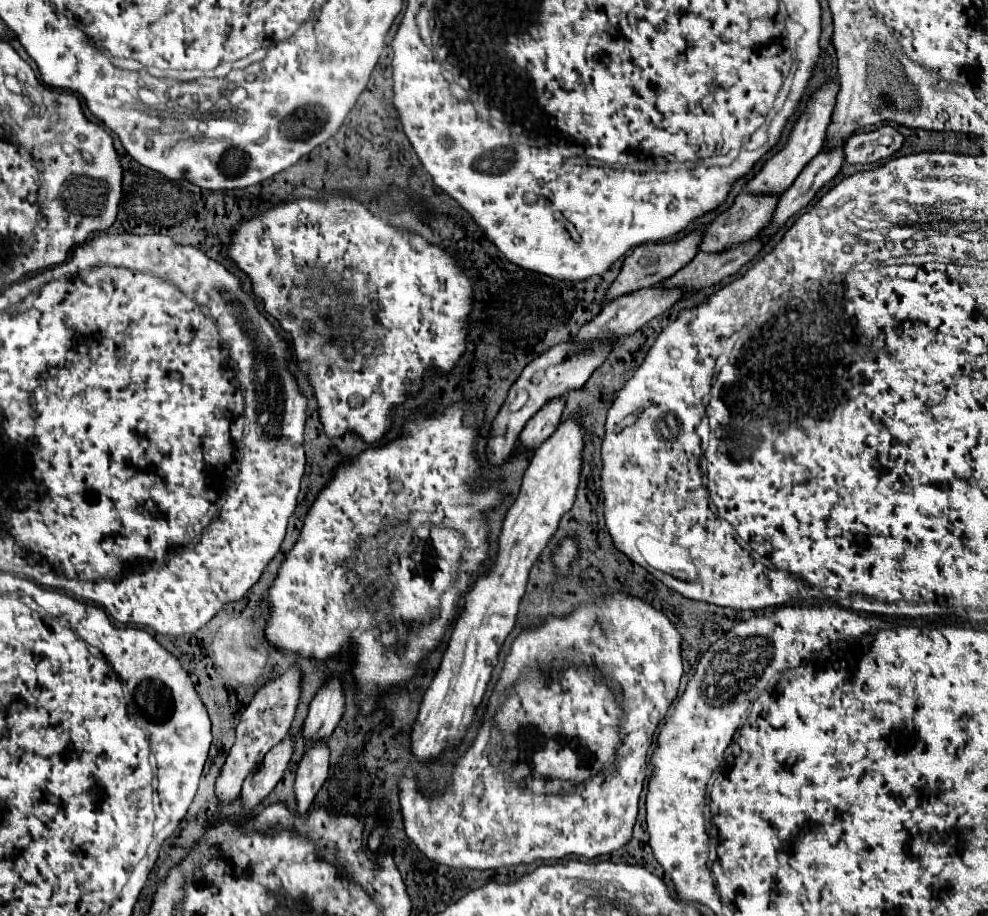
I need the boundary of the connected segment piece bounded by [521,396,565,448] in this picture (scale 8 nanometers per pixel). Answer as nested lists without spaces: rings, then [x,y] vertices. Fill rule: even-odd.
[[[565,396],[553,398],[547,402],[523,428],[521,432],[521,444],[523,448],[537,448],[541,442],[545,442],[553,430],[559,424],[559,418],[565,410]]]

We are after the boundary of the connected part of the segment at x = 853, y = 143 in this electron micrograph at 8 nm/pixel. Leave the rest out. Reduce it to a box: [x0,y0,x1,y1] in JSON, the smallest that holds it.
[845,124,903,164]

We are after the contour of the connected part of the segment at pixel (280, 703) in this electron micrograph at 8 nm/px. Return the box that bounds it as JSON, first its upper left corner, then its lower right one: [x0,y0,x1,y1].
[215,668,301,806]

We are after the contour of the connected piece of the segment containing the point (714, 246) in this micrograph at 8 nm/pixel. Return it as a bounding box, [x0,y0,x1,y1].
[701,190,781,252]

